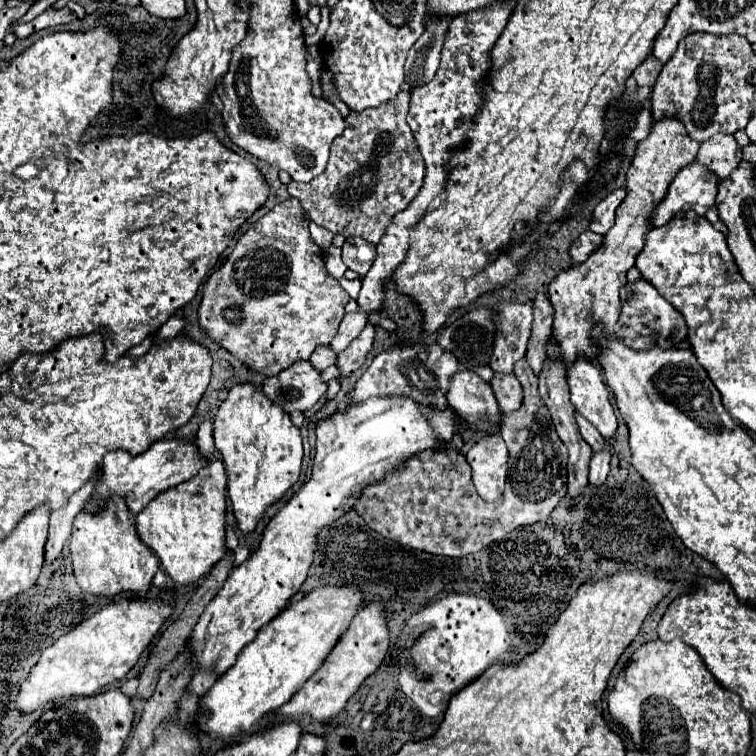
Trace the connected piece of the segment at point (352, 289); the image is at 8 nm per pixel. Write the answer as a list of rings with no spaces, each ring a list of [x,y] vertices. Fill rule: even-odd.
[[[344,277],[338,280],[339,285],[348,292],[350,297],[354,300],[357,300],[359,292],[361,289],[361,279],[348,280]]]

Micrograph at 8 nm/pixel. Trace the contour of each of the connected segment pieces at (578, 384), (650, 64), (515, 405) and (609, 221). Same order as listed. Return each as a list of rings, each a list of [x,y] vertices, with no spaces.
[[[577,361],[577,365],[569,369],[567,383],[575,411],[581,413],[593,427],[597,427],[597,431],[609,443],[615,443],[617,417],[609,401],[609,389],[601,381],[599,369],[591,361]]]
[[[647,57],[635,71],[633,71],[633,77],[637,81],[639,87],[653,87],[659,73],[661,73],[661,63],[655,59],[655,57]]]
[[[495,373],[491,381],[493,393],[501,405],[503,413],[513,413],[521,409],[523,405],[523,387],[517,381],[515,375],[505,375],[505,373]]]
[[[615,189],[613,193],[609,193],[593,211],[593,219],[591,219],[591,225],[589,229],[593,233],[599,233],[599,235],[605,235],[613,223],[615,223],[615,211],[617,207],[621,205],[621,201],[625,199],[627,191],[625,189]]]

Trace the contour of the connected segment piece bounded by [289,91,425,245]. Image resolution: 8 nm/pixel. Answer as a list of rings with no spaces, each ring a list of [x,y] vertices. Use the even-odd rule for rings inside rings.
[[[399,91],[393,99],[381,103],[379,107],[363,111],[351,109],[349,115],[345,117],[345,131],[339,137],[335,137],[331,145],[331,157],[325,173],[321,173],[309,183],[295,183],[295,181],[289,183],[291,197],[297,197],[301,201],[303,209],[309,213],[313,223],[329,229],[333,235],[361,237],[371,245],[377,245],[391,219],[413,201],[425,179],[425,161],[417,151],[415,135],[411,133],[405,121],[409,113],[409,103],[411,91]]]

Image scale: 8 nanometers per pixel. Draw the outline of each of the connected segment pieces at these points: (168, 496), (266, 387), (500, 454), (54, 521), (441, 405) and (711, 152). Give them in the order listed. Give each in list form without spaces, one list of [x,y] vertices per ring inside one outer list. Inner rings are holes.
[[[205,419],[199,425],[197,445],[201,457],[209,459],[191,479],[159,493],[149,505],[135,517],[135,527],[141,541],[157,553],[161,567],[175,583],[199,583],[209,575],[213,563],[229,555],[225,545],[225,511],[227,511],[227,471],[225,465],[215,457],[211,421]]]
[[[299,361],[299,363],[291,365],[289,369],[285,369],[283,373],[265,379],[261,385],[261,391],[267,395],[267,399],[281,405],[287,413],[311,409],[323,397],[325,389],[327,389],[327,383],[321,381],[321,373],[317,369],[313,369],[313,365],[309,361]]]
[[[489,435],[477,441],[469,453],[467,463],[473,469],[473,485],[481,499],[499,501],[507,483],[509,451],[501,435]]]
[[[93,477],[79,491],[75,491],[71,495],[71,499],[67,501],[65,507],[51,513],[51,517],[49,517],[49,537],[47,537],[47,543],[45,543],[45,561],[47,563],[55,561],[61,555],[65,543],[69,541],[73,519],[81,511],[81,505],[89,499],[89,485],[93,485]]]
[[[437,343],[427,345],[427,349],[421,349],[419,345],[393,347],[385,353],[379,353],[373,359],[369,369],[355,383],[355,389],[351,393],[351,401],[347,403],[347,407],[367,401],[369,397],[411,397],[415,403],[425,407],[435,407],[441,411],[451,409],[447,403],[447,391],[451,385],[451,377],[457,371],[459,371],[459,363],[453,357],[453,353],[441,349]]]
[[[717,135],[701,143],[697,163],[709,167],[719,179],[727,179],[741,163],[741,147],[733,135]]]

